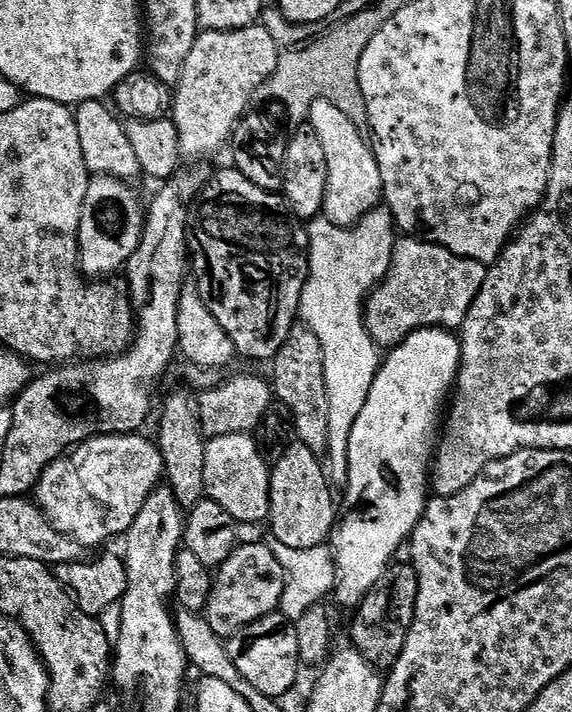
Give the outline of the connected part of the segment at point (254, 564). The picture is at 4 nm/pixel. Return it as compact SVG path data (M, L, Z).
M241 543L230 558L215 569L210 602L202 613L210 622L210 630L218 637L227 638L250 626L250 622L258 622L263 616L277 611L284 593L284 577L284 568L267 543Z

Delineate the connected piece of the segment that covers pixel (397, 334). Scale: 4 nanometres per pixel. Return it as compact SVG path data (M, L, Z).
M397 239L392 265L364 305L364 322L370 338L381 349L391 350L419 328L459 329L470 306L474 306L487 273L485 265L463 260L429 240Z

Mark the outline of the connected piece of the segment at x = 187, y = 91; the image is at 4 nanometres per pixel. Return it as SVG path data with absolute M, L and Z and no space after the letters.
M259 23L229 32L201 31L172 97L170 119L178 130L181 157L212 156L231 141L233 130L249 111L252 95L274 74L279 53L280 45Z

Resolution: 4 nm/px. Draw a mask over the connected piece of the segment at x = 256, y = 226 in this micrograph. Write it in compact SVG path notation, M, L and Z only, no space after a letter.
M235 166L227 167L221 172L213 171L209 175L208 183L200 191L200 195L196 197L188 213L190 272L192 276L196 275L194 283L198 294L202 294L202 302L206 302L206 310L210 310L210 314L214 314L214 318L218 318L218 326L222 326L222 330L226 330L226 334L230 334L230 342L234 342L237 357L245 356L248 360L271 362L276 359L278 350L298 324L300 299L308 278L308 230L301 221L293 216L292 211L284 202L283 195L262 190L262 186L254 186L254 182L250 182L250 178L246 178L246 174L242 174Z

